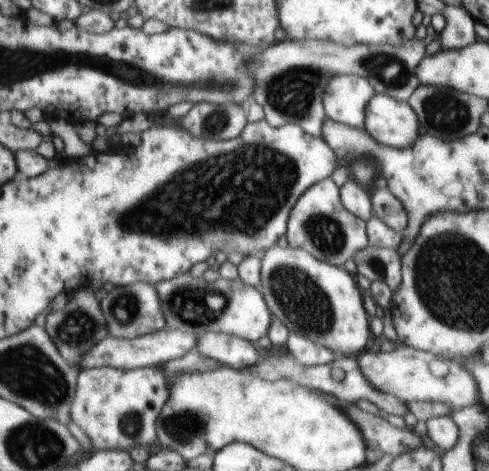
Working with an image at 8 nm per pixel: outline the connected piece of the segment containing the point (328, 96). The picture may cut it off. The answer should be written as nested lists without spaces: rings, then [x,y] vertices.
[[[345,73],[333,74],[321,96],[321,108],[327,119],[363,128],[366,107],[374,93],[374,87],[366,78]]]

